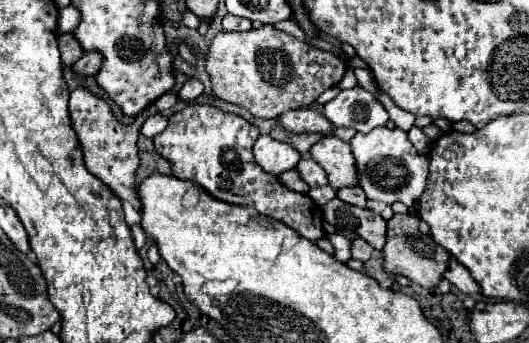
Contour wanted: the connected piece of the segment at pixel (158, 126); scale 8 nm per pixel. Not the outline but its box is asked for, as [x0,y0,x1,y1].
[141,114,167,138]

